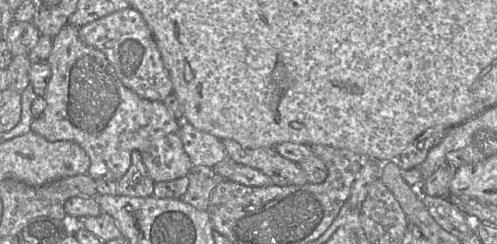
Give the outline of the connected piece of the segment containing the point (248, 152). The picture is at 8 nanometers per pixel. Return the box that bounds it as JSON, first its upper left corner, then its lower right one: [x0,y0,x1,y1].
[221,139,308,186]

